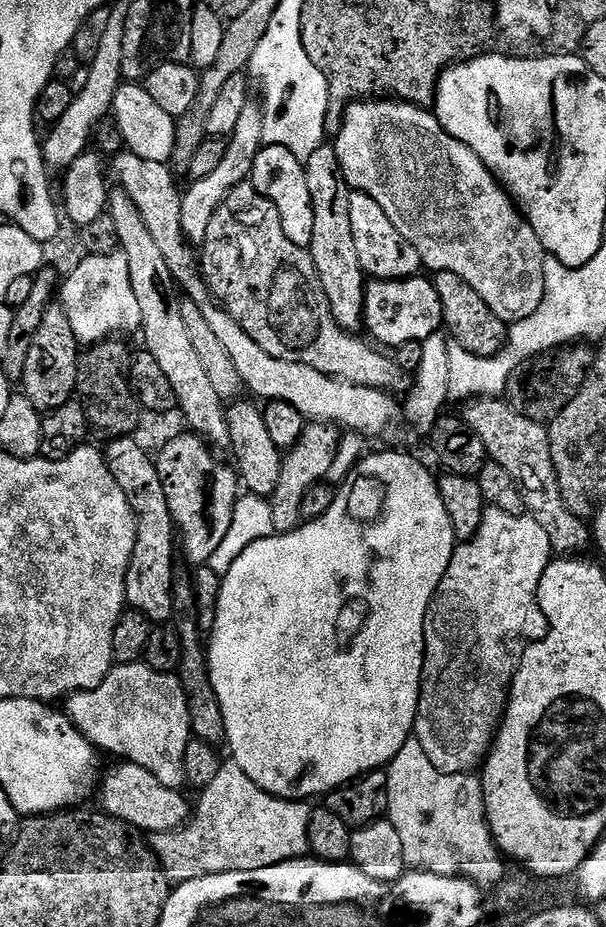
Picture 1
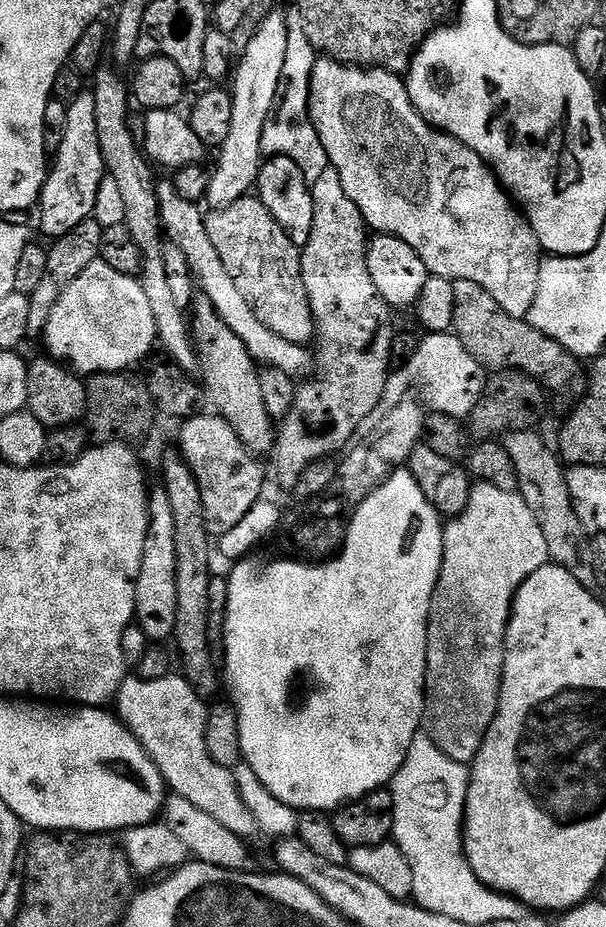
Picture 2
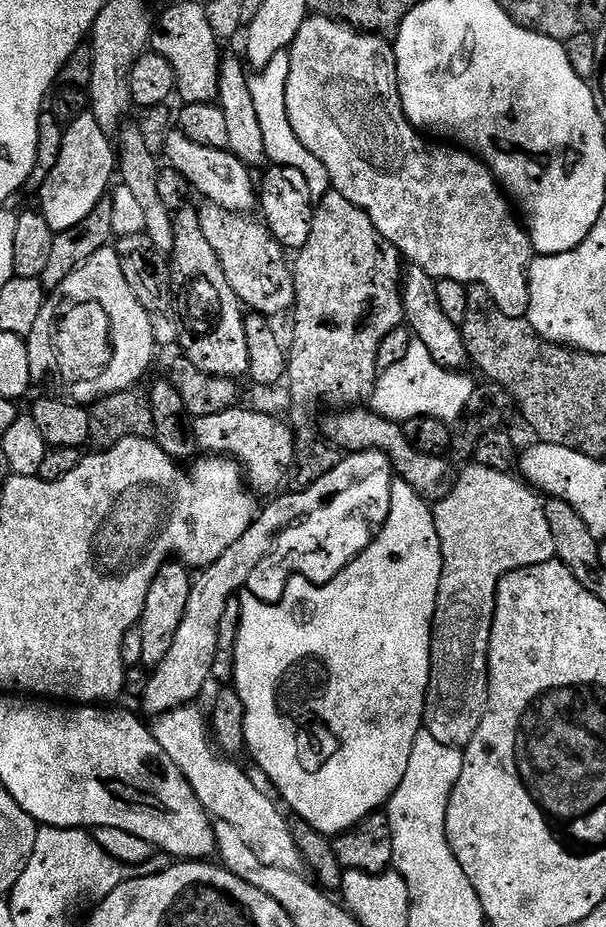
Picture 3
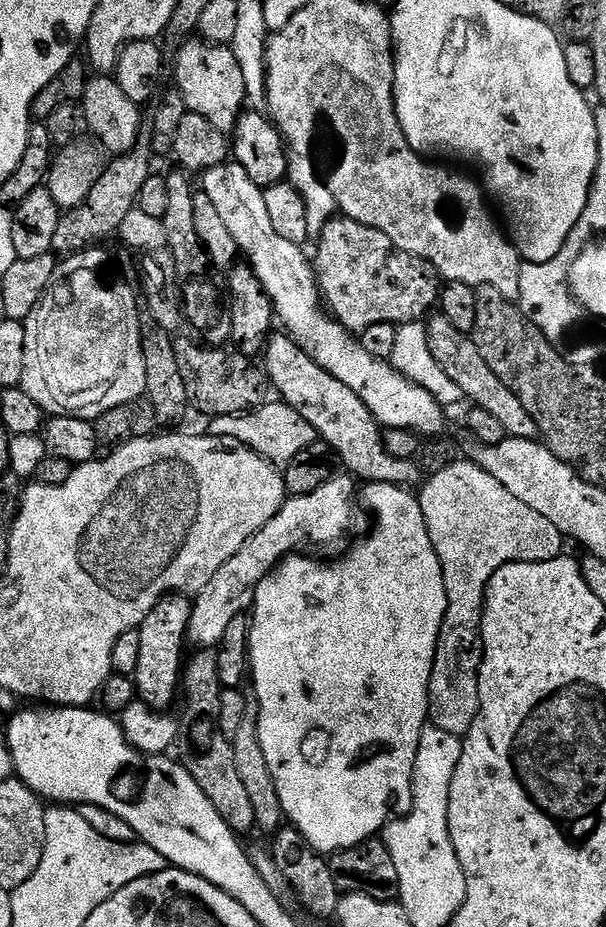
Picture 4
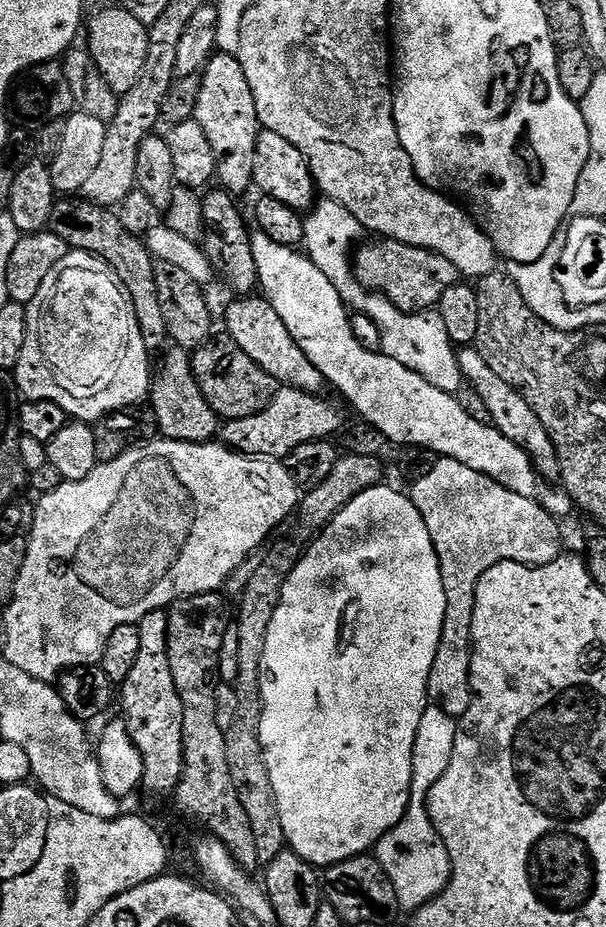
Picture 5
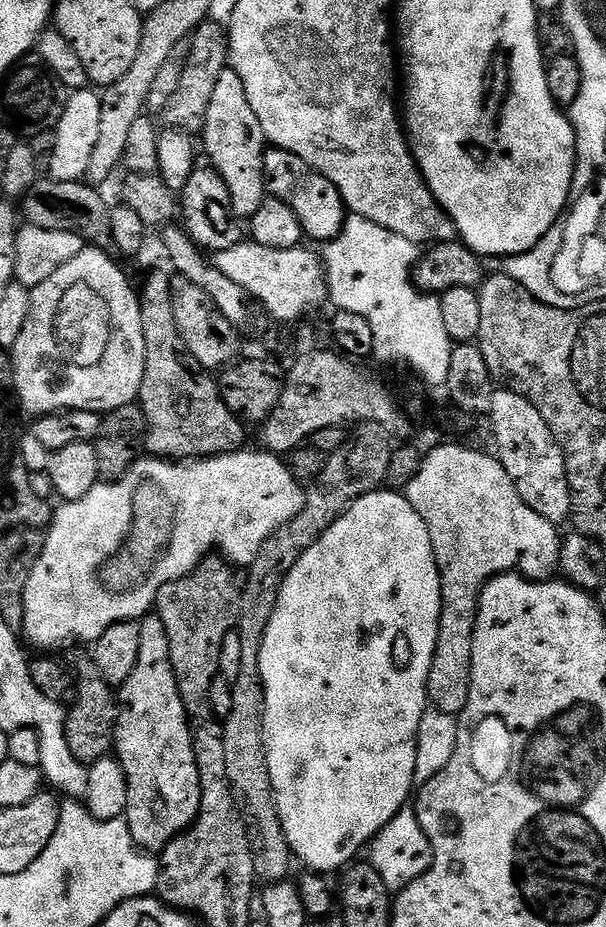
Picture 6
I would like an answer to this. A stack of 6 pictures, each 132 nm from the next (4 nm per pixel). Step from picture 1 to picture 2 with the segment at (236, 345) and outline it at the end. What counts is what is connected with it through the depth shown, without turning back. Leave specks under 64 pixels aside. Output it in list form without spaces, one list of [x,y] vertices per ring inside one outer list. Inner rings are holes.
[[[166,178],[157,183],[156,198],[163,235],[186,254],[199,291],[212,303],[214,310],[218,310],[222,322],[226,322],[226,326],[230,326],[230,330],[234,330],[234,334],[242,340],[242,346],[250,350],[257,365],[277,368],[293,378],[300,378],[307,368],[311,369],[314,356],[305,345],[286,342],[286,338],[278,338],[269,328],[262,326],[262,322],[258,322],[258,314],[254,314],[246,298],[242,298],[242,290],[234,286],[234,278],[230,278],[222,258],[218,258],[218,250],[214,250],[214,242],[210,242],[210,234],[206,234],[206,216],[203,211],[200,213],[201,205],[182,198],[182,194],[178,194],[176,187]]]

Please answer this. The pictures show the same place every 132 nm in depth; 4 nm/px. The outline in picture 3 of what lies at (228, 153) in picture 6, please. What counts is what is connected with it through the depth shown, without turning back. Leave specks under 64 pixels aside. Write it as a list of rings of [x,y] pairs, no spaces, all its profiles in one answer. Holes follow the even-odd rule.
[[[203,3],[170,5],[155,21],[150,48],[170,62],[176,79],[176,92],[184,104],[211,104],[219,97],[222,44],[214,30],[210,30],[210,22],[206,22]]]

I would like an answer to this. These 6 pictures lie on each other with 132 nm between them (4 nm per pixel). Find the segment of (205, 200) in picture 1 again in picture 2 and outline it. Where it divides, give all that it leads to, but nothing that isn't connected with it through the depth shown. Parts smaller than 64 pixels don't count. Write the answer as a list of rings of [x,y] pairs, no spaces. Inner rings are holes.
[[[283,11],[271,12],[258,26],[250,46],[239,57],[230,80],[230,91],[234,102],[234,118],[230,122],[230,135],[218,149],[220,161],[216,172],[211,173],[205,196],[211,209],[225,208],[251,193],[256,186],[262,163],[262,130],[266,118],[272,113],[274,98],[278,94],[278,82],[282,78],[282,66],[286,66],[288,45],[288,22]],[[232,83],[232,84],[231,84]]]

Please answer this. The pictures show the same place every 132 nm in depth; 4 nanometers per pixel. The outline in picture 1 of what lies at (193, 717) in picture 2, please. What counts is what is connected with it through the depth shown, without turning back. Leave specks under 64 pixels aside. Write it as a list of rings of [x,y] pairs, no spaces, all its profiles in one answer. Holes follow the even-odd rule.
[[[143,662],[116,664],[111,674],[98,687],[67,697],[66,704],[66,714],[72,720],[73,726],[90,743],[95,744],[101,753],[109,752],[112,756],[120,756],[116,758],[121,761],[142,766],[142,770],[150,770],[150,774],[154,774],[154,778],[158,778],[162,786],[178,789],[185,787],[186,746],[194,737],[190,726],[190,710],[179,675],[159,672]]]

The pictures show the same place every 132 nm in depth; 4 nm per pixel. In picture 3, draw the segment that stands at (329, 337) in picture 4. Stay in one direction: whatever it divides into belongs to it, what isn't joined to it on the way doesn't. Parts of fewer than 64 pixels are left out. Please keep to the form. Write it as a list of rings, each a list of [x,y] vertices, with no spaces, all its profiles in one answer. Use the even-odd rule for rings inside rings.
[[[173,130],[168,134],[164,156],[171,168],[178,170],[178,174],[182,174],[182,178],[186,178],[195,191],[197,188],[204,195],[203,199],[207,203],[245,214],[251,213],[251,208],[253,211],[257,207],[258,188],[254,180],[252,184],[253,173],[233,152],[198,146],[198,142],[190,142],[190,138],[186,138],[183,132]]]

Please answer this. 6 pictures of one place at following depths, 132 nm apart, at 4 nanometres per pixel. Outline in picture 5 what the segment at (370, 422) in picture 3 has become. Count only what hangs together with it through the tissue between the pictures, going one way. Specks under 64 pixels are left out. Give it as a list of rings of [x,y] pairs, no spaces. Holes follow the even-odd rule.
[[[252,294],[247,298],[233,299],[224,320],[228,323],[227,335],[242,350],[246,350],[249,358],[254,358],[270,378],[274,378],[285,388],[297,388],[303,392],[323,393],[326,388],[324,375],[302,354],[302,346],[290,338],[290,330],[286,330],[282,318],[278,318],[278,310],[270,306],[270,302],[259,295]]]

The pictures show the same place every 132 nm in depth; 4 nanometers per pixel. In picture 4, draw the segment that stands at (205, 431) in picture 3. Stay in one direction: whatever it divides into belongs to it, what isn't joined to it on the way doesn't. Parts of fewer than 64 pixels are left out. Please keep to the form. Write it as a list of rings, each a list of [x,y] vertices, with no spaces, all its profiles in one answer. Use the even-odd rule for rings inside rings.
[[[265,402],[254,411],[244,412],[240,416],[215,417],[211,421],[211,435],[217,438],[229,436],[230,439],[236,440],[232,442],[252,449],[263,460],[269,460],[271,464],[277,466],[286,465],[290,462],[290,458],[294,458],[294,454],[298,454],[306,446],[317,443],[318,437],[314,426],[310,426],[310,422],[306,422],[306,418],[298,414],[298,410],[283,402],[275,403]]]

